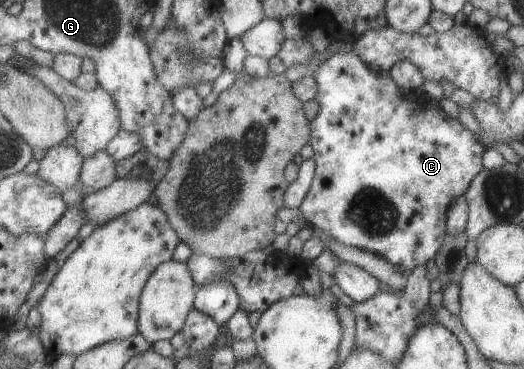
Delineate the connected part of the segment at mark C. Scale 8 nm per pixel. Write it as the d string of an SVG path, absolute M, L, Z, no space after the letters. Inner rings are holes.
M353 52L330 55L330 58L323 62L317 62L317 69L313 79L317 86L316 100L319 109L314 118L310 121L310 144L313 150L312 160L315 162L315 173L312 177L308 192L304 195L299 209L302 216L317 229L327 232L340 244L354 247L363 251L378 254L385 258L394 267L413 269L415 266L422 266L427 260L433 258L438 252L445 235L446 210L448 205L460 195L463 195L470 184L470 181L483 169L481 156L485 147L476 142L477 136L470 132L456 119L450 119L442 110L435 111L434 104L426 107L420 102L408 102L398 94L398 87L392 82L388 71L373 71L364 64Z

